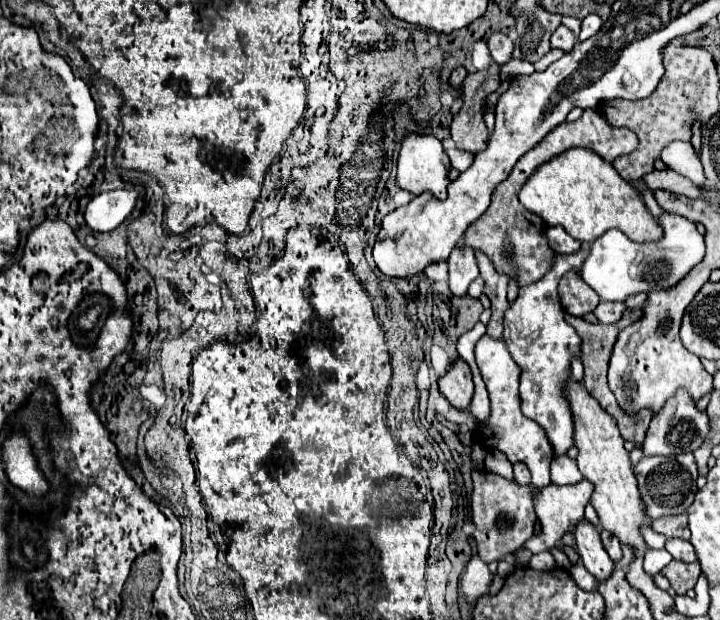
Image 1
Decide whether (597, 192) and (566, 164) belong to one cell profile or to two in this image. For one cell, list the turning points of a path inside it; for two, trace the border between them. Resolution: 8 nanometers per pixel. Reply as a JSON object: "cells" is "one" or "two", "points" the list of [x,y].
{"cells":"one","points":[[593,181]]}

